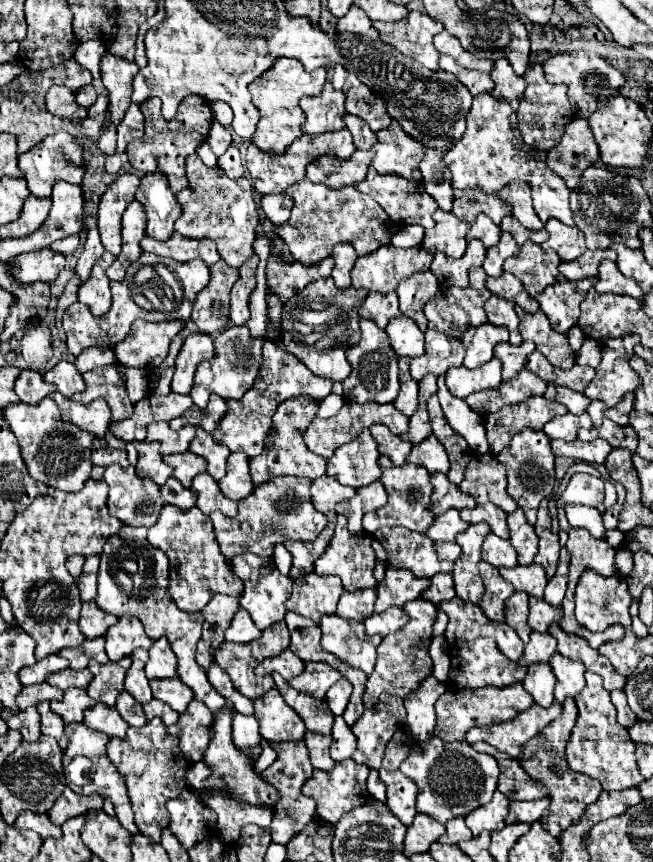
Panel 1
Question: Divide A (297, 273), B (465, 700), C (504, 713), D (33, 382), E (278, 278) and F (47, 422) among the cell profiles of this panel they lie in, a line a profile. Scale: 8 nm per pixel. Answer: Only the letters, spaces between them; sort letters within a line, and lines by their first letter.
A E
B C
D
F

